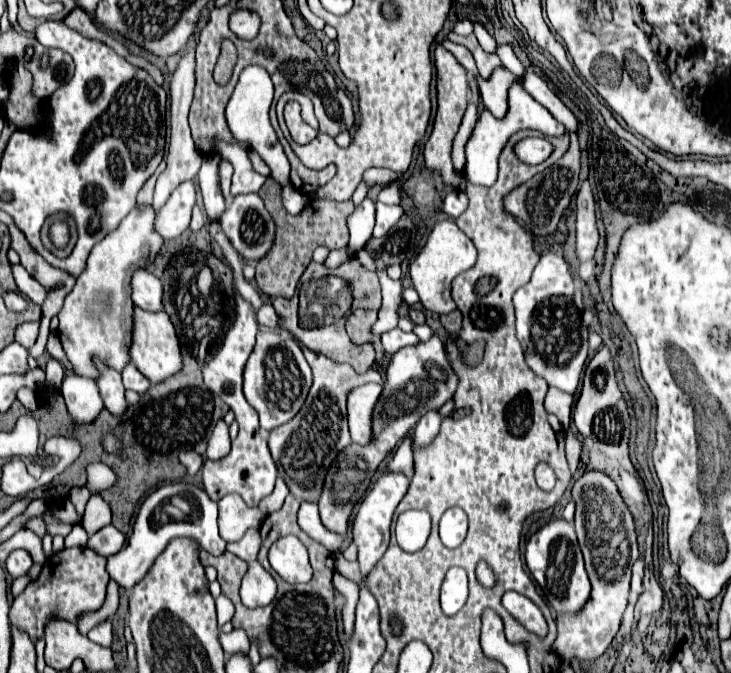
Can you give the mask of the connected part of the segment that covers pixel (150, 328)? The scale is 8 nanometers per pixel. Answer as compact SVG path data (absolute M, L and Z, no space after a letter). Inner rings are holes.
M142 308L134 310L134 338L130 348L132 364L154 384L168 380L182 370L182 348L176 328L166 312L146 312Z

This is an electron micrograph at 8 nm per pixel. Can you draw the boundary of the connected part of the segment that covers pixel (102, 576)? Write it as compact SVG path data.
M64 548L52 554L46 560L40 576L34 582L30 582L22 594L14 598L10 620L18 628L26 630L36 642L44 638L44 628L50 620L68 620L78 624L82 614L100 610L104 604L108 580L110 576L106 572L104 556L98 556L90 548Z

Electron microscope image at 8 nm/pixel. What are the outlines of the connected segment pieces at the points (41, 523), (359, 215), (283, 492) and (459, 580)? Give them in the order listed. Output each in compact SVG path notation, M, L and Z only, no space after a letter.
M34 516L34 518L30 518L30 520L24 524L24 528L36 532L40 538L44 538L46 532L48 532L48 530L46 530L46 520L44 520L44 516Z
M364 198L364 202L348 218L348 228L350 228L348 250L352 254L362 250L364 242L372 236L374 220L376 220L376 206L374 206L374 202L370 198Z
M276 480L276 488L272 490L272 494L268 494L262 502L260 502L260 510L264 512L264 514L272 514L274 510L280 510L282 508L282 504L284 504L284 498L288 496L288 486L284 484L284 480Z
M459 567L450 568L444 578L442 594L440 594L444 614L448 614L448 616L456 614L466 604L467 598L468 576L466 570Z

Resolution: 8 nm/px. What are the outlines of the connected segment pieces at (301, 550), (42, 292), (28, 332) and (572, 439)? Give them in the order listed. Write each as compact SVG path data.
M284 536L270 548L270 566L290 584L308 582L312 578L312 566L308 552L296 536Z
M20 264L18 266L12 266L12 272L14 272L14 280L16 280L16 286L18 286L18 292L24 298L28 298L30 302L42 306L44 300L46 300L48 290L36 278L32 278Z
M24 322L22 328L16 330L16 342L20 342L26 348L32 348L38 338L38 328L40 328L40 322Z
M570 430L566 434L566 458L572 475L577 471L580 464L580 454L582 454L582 442L576 438L576 434Z

